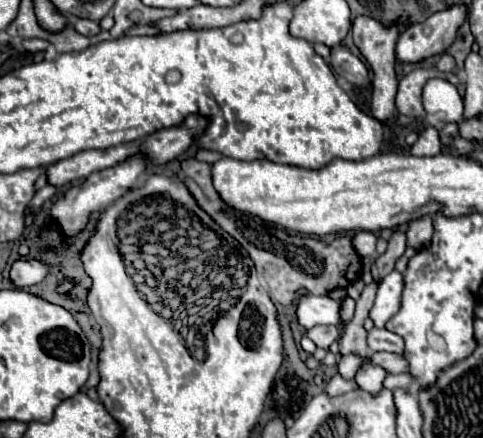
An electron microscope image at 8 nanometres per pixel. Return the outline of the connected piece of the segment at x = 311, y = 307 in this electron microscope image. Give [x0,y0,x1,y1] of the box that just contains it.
[296,294,340,330]

